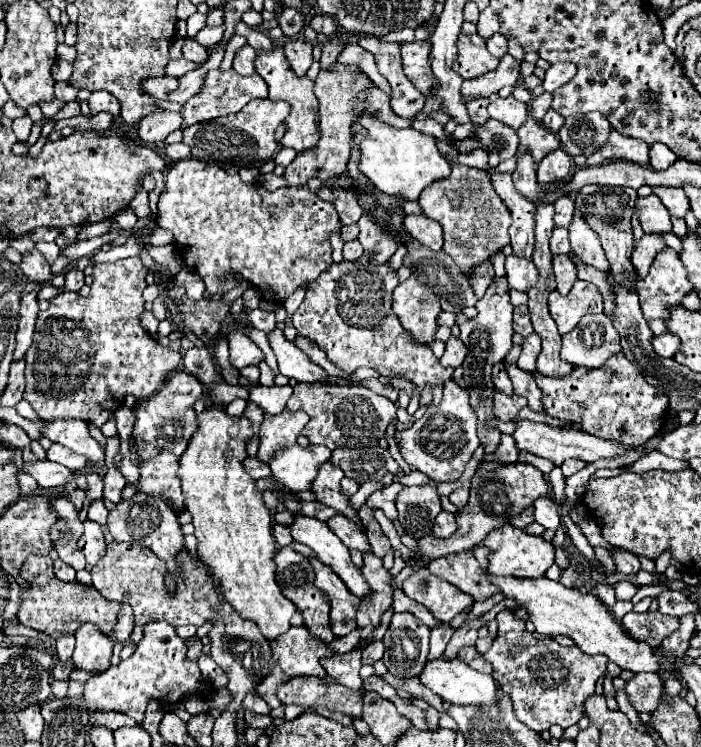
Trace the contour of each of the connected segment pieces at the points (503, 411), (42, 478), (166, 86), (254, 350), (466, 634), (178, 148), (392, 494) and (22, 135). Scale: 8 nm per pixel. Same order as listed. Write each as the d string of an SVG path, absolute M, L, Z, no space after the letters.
M494 391L494 415L500 421L510 421L518 415L518 411L526 407L524 397L520 395L504 395L500 391Z
M36 461L36 463L24 463L24 473L32 475L36 483L44 489L56 489L64 487L66 481L76 479L76 475L70 469L64 469L58 463L52 461Z
M150 77L148 81L144 81L144 91L150 97L156 97L160 101L166 101L168 95L176 89L178 89L178 79L174 79L174 77L158 77L158 79Z
M240 329L228 333L228 343L230 343L230 363L236 369L248 365L260 365L260 361L264 359L264 353L258 349L258 345Z
M476 617L476 619L470 619L470 621L464 621L464 625L458 627L456 633L452 635L452 639L450 639L450 643L448 643L446 651L444 651L444 657L452 659L452 657L458 655L458 649L460 649L460 647L464 647L464 645L474 645L476 633L478 633L480 627L484 627L484 621L480 621L478 617Z
M184 143L168 145L168 147L166 147L166 157L168 157L170 161L180 161L180 159L190 157L190 149L188 149L188 145L184 145Z
M394 481L392 485L386 485L386 487L382 487L380 491L372 493L372 495L368 497L366 505L372 507L372 509L380 509L380 511L384 511L384 515L386 515L388 519L394 521L394 519L398 519L398 511L396 511L394 499L396 499L396 495L400 493L400 489L402 489L402 485Z
M24 115L24 117L12 121L12 131L16 133L16 137L18 137L20 143L28 141L28 137L30 137L30 129L32 129L32 119L30 119L28 115Z

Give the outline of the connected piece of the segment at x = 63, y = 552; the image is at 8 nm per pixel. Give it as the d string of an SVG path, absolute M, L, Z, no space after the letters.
M56 499L56 501L52 501L52 505L56 505L54 511L60 515L60 521L50 531L54 549L66 565L74 567L76 571L84 569L86 561L76 545L84 531L84 525L78 521L78 511L72 507L72 503L68 499Z

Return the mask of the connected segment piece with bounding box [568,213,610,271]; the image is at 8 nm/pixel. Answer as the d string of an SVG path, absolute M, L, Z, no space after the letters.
M574 213L574 219L572 219L572 225L568 227L568 231L570 231L572 251L576 253L576 257L580 261L584 261L600 271L610 269L598 235L588 227L588 223L584 221L584 217L580 217L580 213Z

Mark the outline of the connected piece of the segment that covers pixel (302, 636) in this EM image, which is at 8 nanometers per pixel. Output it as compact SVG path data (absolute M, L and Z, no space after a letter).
M304 625L302 627L290 627L276 641L270 641L270 645L272 645L272 665L270 665L268 675L256 687L256 693L258 693L258 697L262 697L270 705L270 709L278 709L280 701L276 697L276 689L282 683L286 683L290 677L296 677L296 675L324 677L326 673L324 673L324 667L320 665L320 657L328 657L334 651L330 651L328 645L324 645L320 639L312 637L312 633L308 633L308 629L304 629Z

